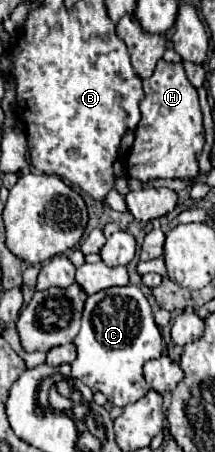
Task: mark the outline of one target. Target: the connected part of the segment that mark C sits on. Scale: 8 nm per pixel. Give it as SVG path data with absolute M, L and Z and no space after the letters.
M115 286L87 298L77 338L77 358L71 362L73 378L101 392L113 406L127 406L141 400L151 386L143 378L143 364L163 354L163 338L153 320L151 304L139 286Z

